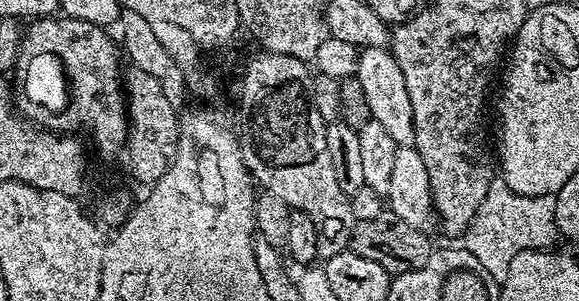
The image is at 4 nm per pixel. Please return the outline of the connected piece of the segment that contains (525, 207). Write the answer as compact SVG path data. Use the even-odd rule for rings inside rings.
M494 178L493 184L487 189L487 197L483 205L479 205L479 213L471 221L463 236L465 250L479 261L481 270L490 280L500 281L507 277L507 269L511 269L511 261L519 257L524 251L543 251L554 246L555 228L555 201L552 195L519 195L512 191L507 184L500 179Z

